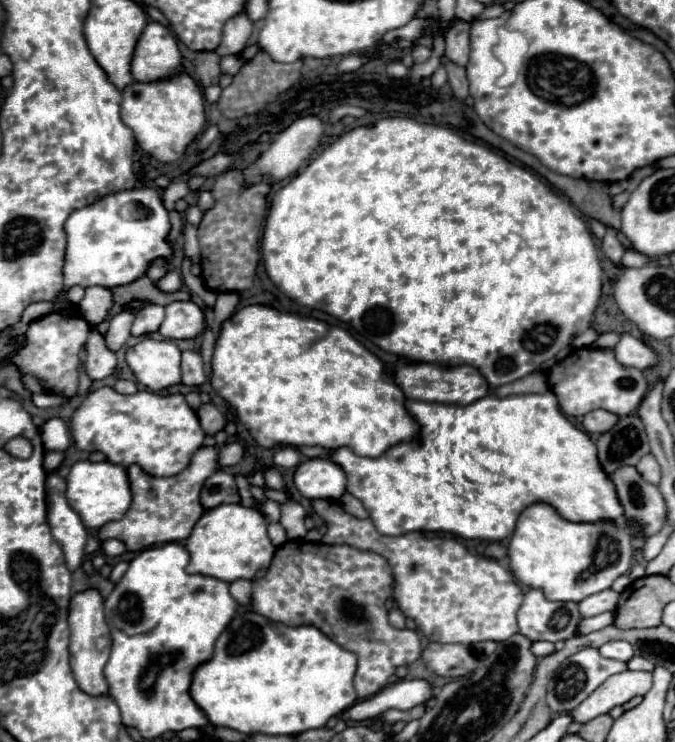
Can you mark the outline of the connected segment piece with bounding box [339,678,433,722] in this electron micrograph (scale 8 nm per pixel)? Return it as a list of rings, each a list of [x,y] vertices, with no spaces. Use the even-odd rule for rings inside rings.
[[[421,678],[399,680],[395,684],[389,684],[375,696],[355,702],[351,708],[341,712],[339,718],[345,722],[361,722],[361,720],[373,718],[389,708],[411,710],[419,704],[425,704],[431,698],[431,694],[433,694],[433,686],[429,680],[421,680]]]

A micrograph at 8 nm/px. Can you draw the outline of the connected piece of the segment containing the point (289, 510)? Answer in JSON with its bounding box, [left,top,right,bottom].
[281,502,305,540]

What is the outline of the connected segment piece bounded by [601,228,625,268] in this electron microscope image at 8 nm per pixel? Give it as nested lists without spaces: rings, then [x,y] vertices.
[[[613,228],[607,230],[607,234],[605,234],[605,238],[603,238],[603,244],[601,244],[601,250],[605,252],[605,256],[607,256],[615,266],[621,268],[621,258],[623,258],[623,254],[625,254],[625,250],[623,250],[623,246],[619,244],[617,234],[615,234]]]

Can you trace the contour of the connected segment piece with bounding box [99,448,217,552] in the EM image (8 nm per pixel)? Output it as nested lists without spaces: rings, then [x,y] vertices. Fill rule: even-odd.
[[[199,448],[195,456],[191,458],[189,466],[169,478],[155,478],[147,472],[143,472],[139,466],[129,466],[127,474],[131,480],[131,506],[125,512],[121,520],[107,522],[103,528],[99,528],[99,538],[101,542],[109,538],[119,538],[127,544],[127,550],[139,552],[155,544],[165,544],[165,542],[181,542],[185,540],[195,522],[201,518],[205,512],[201,502],[199,502],[199,492],[203,482],[217,470],[217,450],[215,448]]]

